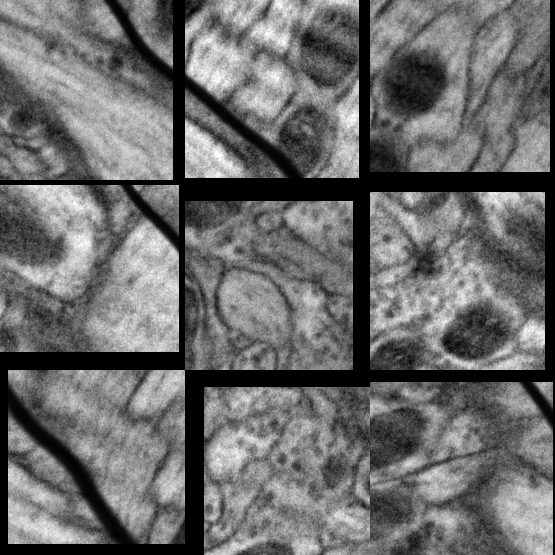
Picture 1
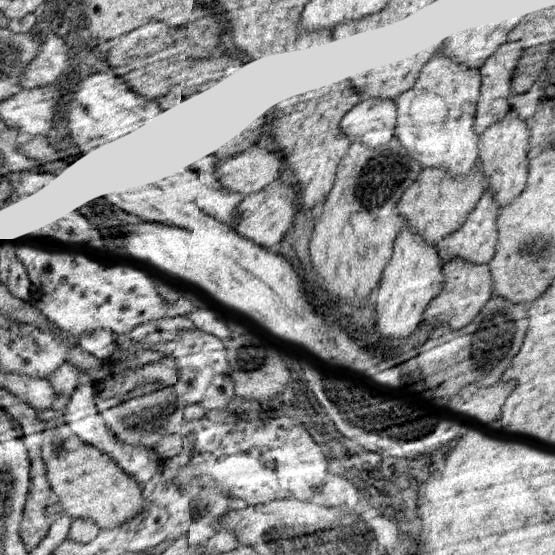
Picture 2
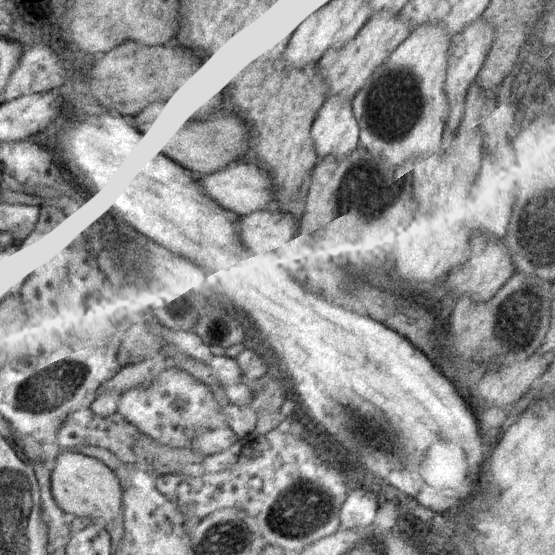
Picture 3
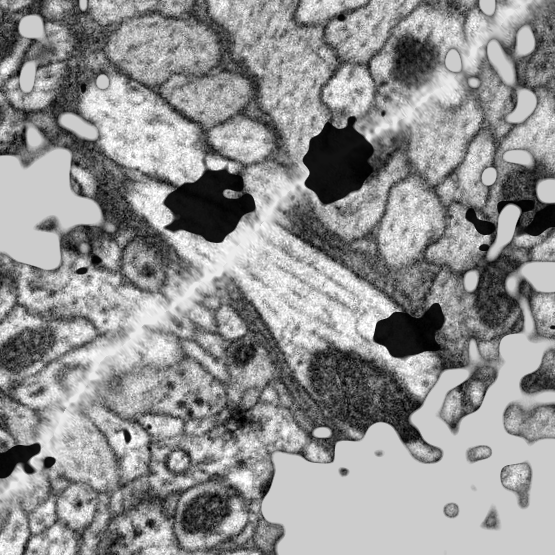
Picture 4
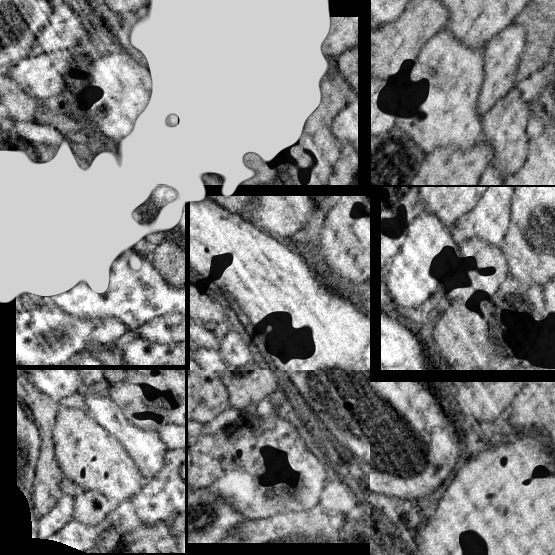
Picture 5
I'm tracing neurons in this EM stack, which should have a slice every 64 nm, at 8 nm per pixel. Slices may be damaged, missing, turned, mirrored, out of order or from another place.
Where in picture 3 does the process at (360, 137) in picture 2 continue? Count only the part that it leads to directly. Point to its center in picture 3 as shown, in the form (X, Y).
(337, 130)

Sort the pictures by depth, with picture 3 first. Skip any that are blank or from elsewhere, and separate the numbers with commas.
3, 1, 4, 5, 2

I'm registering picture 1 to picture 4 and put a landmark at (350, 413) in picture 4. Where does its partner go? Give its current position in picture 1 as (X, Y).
(537, 266)

